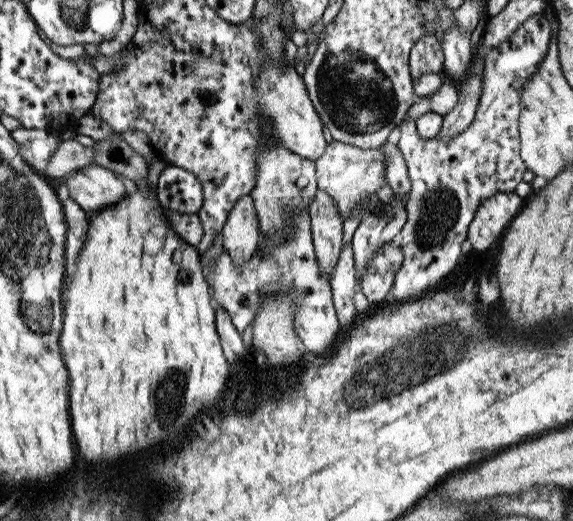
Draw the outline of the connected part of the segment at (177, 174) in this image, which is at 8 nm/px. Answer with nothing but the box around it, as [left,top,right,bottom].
[156,165,202,214]

